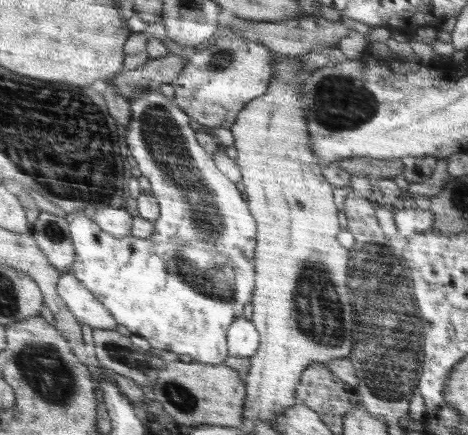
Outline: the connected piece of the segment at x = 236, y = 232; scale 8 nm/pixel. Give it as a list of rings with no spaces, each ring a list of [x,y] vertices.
[[[152,90],[152,91],[142,91],[142,93],[138,93],[134,99],[128,99],[128,102],[130,102],[130,123],[128,123],[128,131],[126,131],[126,143],[128,143],[128,147],[130,147],[130,155],[136,159],[136,165],[138,165],[138,169],[140,171],[134,171],[136,173],[142,173],[148,181],[150,181],[150,190],[149,193],[151,193],[158,202],[159,205],[159,216],[158,219],[155,219],[154,222],[154,233],[150,235],[150,237],[147,237],[146,239],[142,238],[134,238],[132,236],[126,236],[122,237],[120,239],[115,238],[112,236],[112,234],[106,233],[106,231],[100,229],[98,227],[98,224],[94,223],[94,220],[90,213],[88,213],[88,217],[84,215],[84,213],[80,213],[80,211],[76,211],[76,213],[70,213],[68,217],[66,217],[66,221],[69,225],[69,232],[70,237],[72,238],[73,244],[74,244],[74,261],[72,262],[70,272],[73,273],[82,283],[82,286],[86,290],[90,290],[91,293],[96,297],[96,300],[100,303],[102,303],[106,309],[108,309],[109,313],[112,313],[112,317],[114,317],[114,320],[117,321],[120,325],[124,325],[124,327],[127,327],[128,330],[131,331],[132,334],[136,334],[140,337],[143,337],[148,341],[150,346],[152,346],[152,350],[158,350],[161,352],[164,351],[172,351],[174,353],[177,353],[178,355],[190,355],[194,360],[207,363],[207,364],[222,364],[224,360],[228,359],[230,356],[228,353],[228,332],[230,324],[236,323],[236,319],[240,316],[243,316],[244,307],[251,303],[252,300],[252,291],[254,291],[254,247],[256,247],[256,221],[252,219],[252,215],[250,215],[251,211],[248,211],[249,207],[246,207],[246,201],[242,199],[242,193],[236,189],[236,185],[234,185],[233,181],[230,181],[224,173],[221,172],[221,170],[218,169],[217,163],[212,157],[212,155],[197,141],[197,135],[194,129],[190,127],[189,123],[189,115],[185,112],[185,110],[182,110],[180,106],[176,106],[172,100],[168,99],[166,96],[164,96],[159,90]]]

